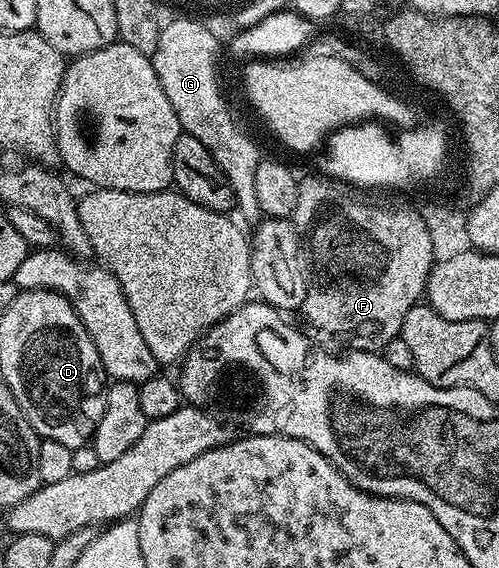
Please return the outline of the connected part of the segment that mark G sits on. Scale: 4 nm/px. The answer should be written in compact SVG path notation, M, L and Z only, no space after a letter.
M193 16L181 17L175 25L170 25L162 36L158 54L154 56L154 70L156 79L160 79L160 87L164 87L164 95L168 95L168 103L172 103L172 111L176 111L176 119L180 123L182 132L200 139L204 147L216 159L220 171L228 179L234 192L234 204L237 212L242 212L251 223L257 222L263 216L260 203L256 203L256 167L260 160L258 149L254 141L234 122L230 109L226 106L226 97L218 86L218 37L206 25L193 21Z

